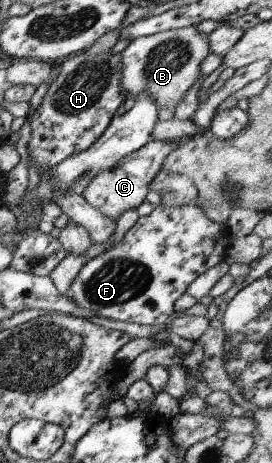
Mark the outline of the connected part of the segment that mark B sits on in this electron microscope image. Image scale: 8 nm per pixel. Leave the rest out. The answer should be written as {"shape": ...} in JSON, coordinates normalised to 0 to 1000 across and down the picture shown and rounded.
{"shape":[[[717,54],[504,80],[485,84],[474,97],[438,117],[438,132],[445,132],[445,140],[438,140],[445,145],[445,153],[438,153],[438,188],[460,197],[460,210],[496,210],[496,205],[533,197],[533,201],[555,205],[555,214],[570,218],[581,235],[607,231],[632,244],[665,220],[676,201],[724,173],[732,143],[765,117],[776,117],[765,80],[732,73]]]}

